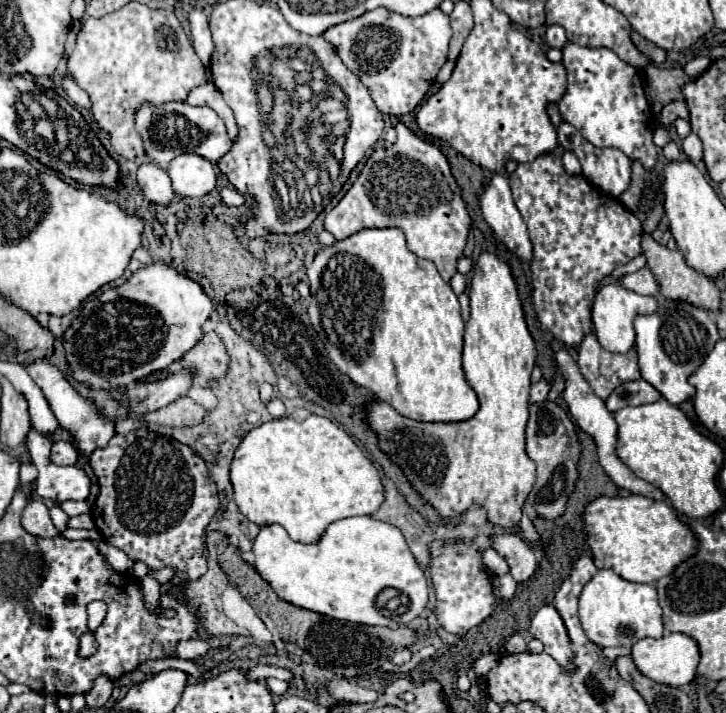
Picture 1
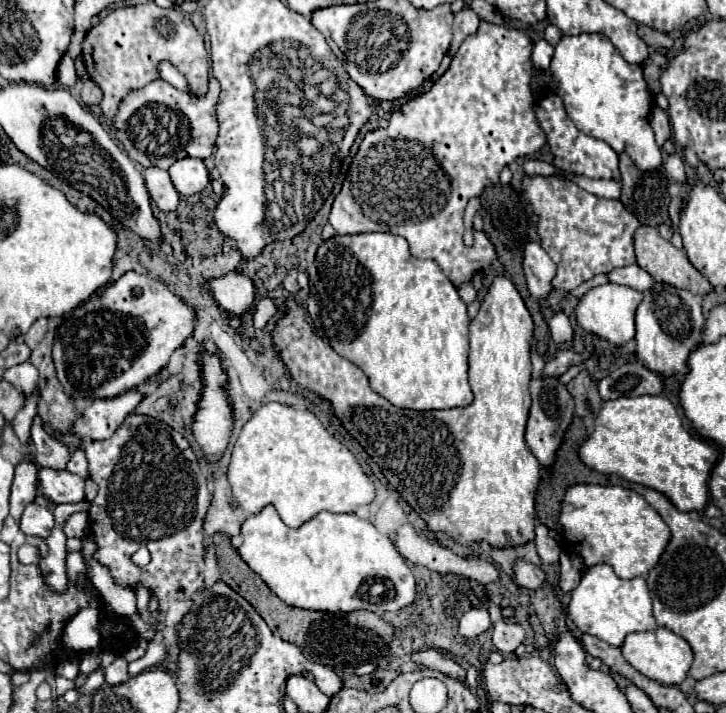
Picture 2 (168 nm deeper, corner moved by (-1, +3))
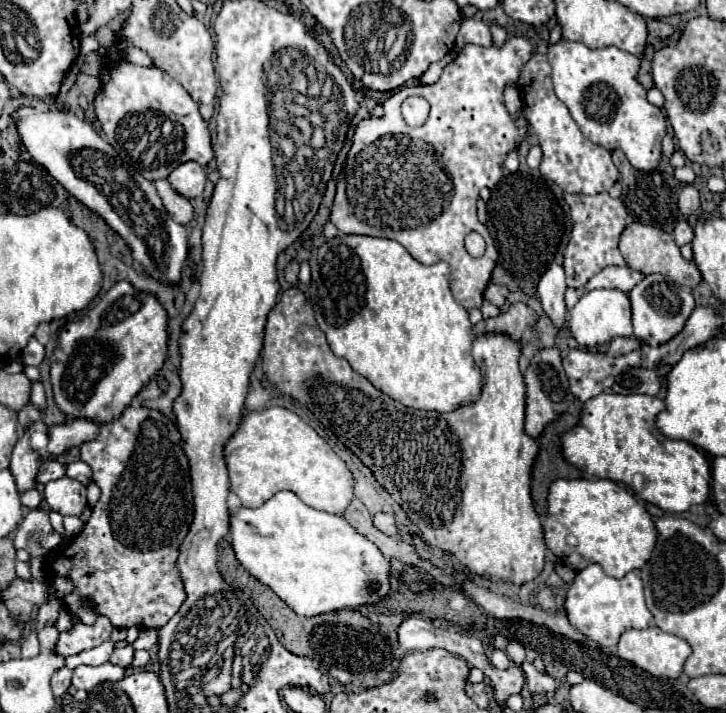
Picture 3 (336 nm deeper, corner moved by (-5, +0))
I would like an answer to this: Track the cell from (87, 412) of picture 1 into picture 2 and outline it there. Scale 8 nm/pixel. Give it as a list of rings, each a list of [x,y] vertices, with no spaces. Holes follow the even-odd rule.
[[[77,448],[67,464],[67,470],[73,472],[73,474],[79,474],[79,476],[87,476],[87,456],[85,456],[85,450],[83,448]]]

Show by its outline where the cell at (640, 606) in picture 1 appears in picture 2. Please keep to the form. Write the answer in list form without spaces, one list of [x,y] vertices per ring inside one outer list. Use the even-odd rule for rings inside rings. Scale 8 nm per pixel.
[[[597,564],[585,570],[579,586],[571,592],[569,618],[583,632],[605,640],[611,646],[621,646],[631,632],[651,632],[657,622],[651,612],[651,596],[645,578],[619,578],[607,564]]]

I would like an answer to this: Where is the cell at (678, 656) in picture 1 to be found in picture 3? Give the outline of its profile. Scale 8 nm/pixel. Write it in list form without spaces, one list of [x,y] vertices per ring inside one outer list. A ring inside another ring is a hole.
[[[651,625],[647,629],[629,629],[621,635],[619,645],[617,645],[617,655],[625,661],[631,661],[639,669],[651,673],[653,677],[667,677],[667,679],[677,679],[683,671],[685,659],[691,655],[691,647],[685,639],[675,637],[671,633],[661,631],[659,627]]]

